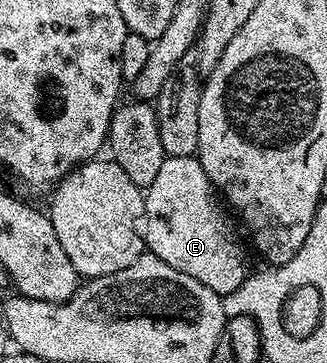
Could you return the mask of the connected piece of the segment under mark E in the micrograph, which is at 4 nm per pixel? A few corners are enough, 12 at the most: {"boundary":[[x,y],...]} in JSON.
{"boundary":[[198,158],[145,188],[146,250],[221,297],[240,232]]}

